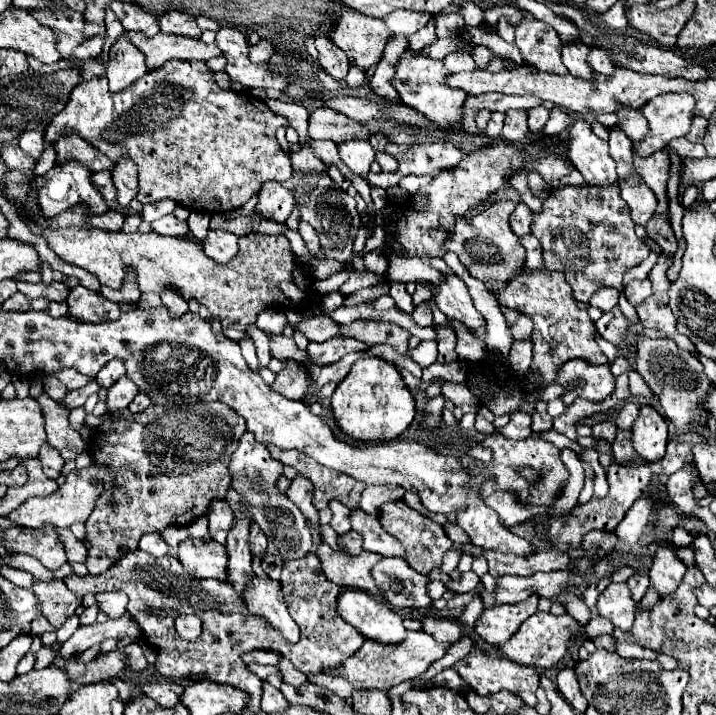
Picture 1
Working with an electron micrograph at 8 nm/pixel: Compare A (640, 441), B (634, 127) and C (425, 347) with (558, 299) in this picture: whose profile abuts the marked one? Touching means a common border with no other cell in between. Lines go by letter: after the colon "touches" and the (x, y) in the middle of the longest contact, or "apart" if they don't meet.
A: apart
B: apart
C: apart

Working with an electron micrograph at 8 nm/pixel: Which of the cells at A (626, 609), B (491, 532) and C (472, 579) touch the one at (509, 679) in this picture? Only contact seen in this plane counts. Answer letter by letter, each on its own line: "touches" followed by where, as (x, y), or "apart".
A: apart
B: apart
C: apart

